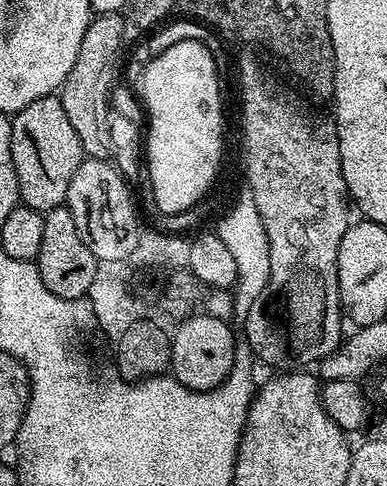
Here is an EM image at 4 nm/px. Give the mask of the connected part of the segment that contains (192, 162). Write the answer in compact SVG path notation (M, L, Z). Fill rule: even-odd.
M182 40L181 43L174 44L162 52L153 62L149 62L143 67L142 74L144 79L141 80L140 86L144 89L142 94L142 106L146 111L146 180L152 185L152 198L156 201L156 206L161 210L161 215L175 215L186 209L190 209L201 201L200 197L211 188L212 182L217 181L216 171L216 150L220 150L220 110L216 110L216 85L221 82L222 74L216 71L216 58L212 55L213 51L202 45L198 40Z

